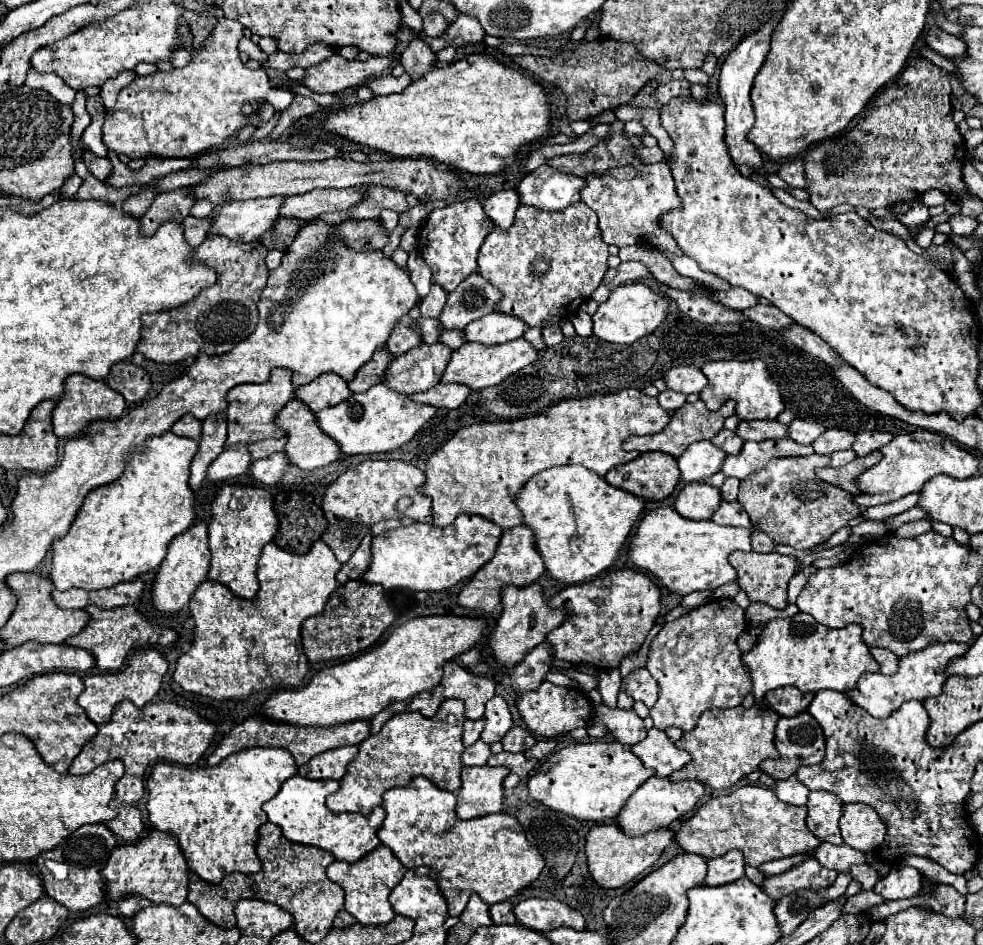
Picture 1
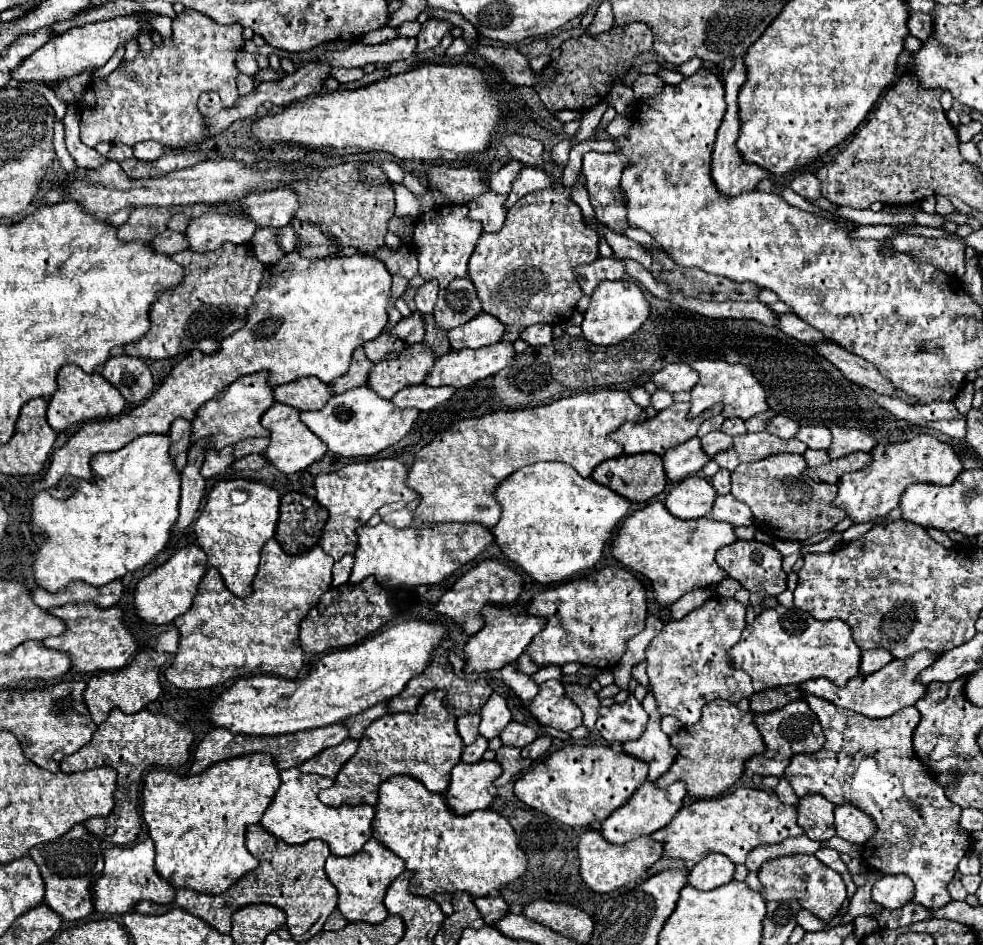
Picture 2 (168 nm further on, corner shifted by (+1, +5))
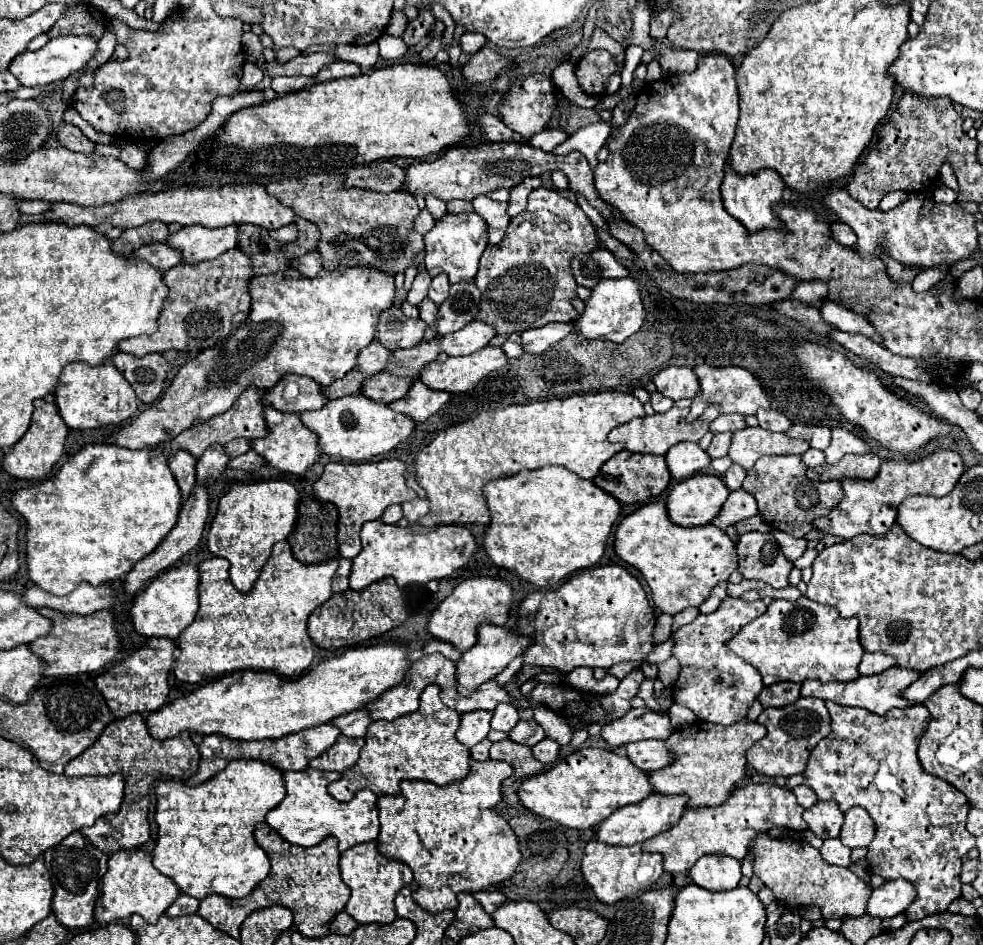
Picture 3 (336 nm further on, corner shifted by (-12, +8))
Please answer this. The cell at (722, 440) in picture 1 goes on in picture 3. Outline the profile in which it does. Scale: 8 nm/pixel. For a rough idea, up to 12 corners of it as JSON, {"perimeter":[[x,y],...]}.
{"perimeter":[[731,432],[713,436],[707,454],[711,458],[727,456]]}

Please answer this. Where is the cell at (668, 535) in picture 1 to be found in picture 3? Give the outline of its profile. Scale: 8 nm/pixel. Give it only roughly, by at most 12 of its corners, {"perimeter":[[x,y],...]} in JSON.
{"perimeter":[[665,500],[625,516],[615,552],[655,606],[701,606],[737,570],[713,524],[675,526]]}

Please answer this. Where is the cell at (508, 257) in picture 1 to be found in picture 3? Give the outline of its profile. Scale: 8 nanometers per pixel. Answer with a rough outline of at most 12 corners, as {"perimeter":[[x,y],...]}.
{"perimeter":[[553,188],[481,256],[477,320],[573,322],[571,260],[597,228]]}

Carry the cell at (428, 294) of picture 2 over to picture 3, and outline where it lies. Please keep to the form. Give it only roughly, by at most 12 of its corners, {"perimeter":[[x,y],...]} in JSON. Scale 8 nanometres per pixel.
{"perimeter":[[447,274],[433,278],[429,300],[437,306],[445,302],[449,294]]}

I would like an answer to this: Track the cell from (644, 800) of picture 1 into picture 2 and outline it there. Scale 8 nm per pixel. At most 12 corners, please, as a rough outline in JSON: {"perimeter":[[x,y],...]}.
{"perimeter":[[646,781],[602,821],[608,843],[628,843],[666,827],[686,785]]}

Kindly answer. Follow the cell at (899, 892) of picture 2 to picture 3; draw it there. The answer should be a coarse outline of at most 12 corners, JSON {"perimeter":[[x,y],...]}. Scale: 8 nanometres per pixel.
{"perimeter":[[897,878],[873,890],[867,914],[891,918],[915,900],[915,886]]}

